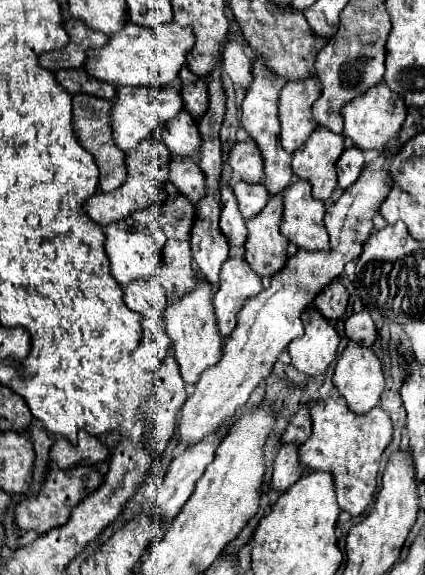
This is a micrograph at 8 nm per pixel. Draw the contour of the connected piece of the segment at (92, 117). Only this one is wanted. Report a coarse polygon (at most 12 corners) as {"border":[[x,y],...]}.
{"border":[[72,96],[74,132],[94,156],[100,190],[126,180],[124,152],[110,128],[112,104]]}

